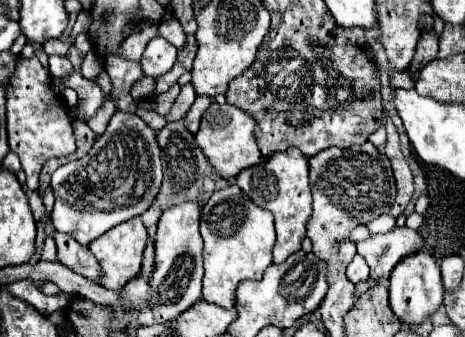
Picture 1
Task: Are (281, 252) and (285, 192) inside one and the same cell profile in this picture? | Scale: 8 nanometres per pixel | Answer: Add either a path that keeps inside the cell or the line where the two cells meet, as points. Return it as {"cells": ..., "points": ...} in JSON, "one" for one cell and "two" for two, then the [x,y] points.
{"cells":"one","points":[[282,222]]}

